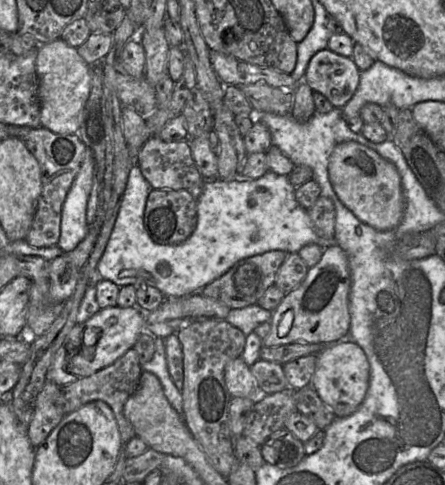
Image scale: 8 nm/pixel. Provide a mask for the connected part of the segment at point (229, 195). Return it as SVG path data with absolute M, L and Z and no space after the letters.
M136 164L129 173L127 186L123 195L119 214L103 256L97 265L98 277L109 280L119 287L132 285L153 286L166 298L182 298L195 294L214 280L223 276L233 265L242 259L263 254L272 250L298 253L308 245L317 244L323 249L337 245L335 238L326 239L316 234L308 210L296 200L294 187L288 176L268 171L262 177L250 180L238 177L230 180L206 180L197 199L198 219L192 235L178 245L161 245L155 243L144 226L144 214L147 199L153 188L143 176Z

